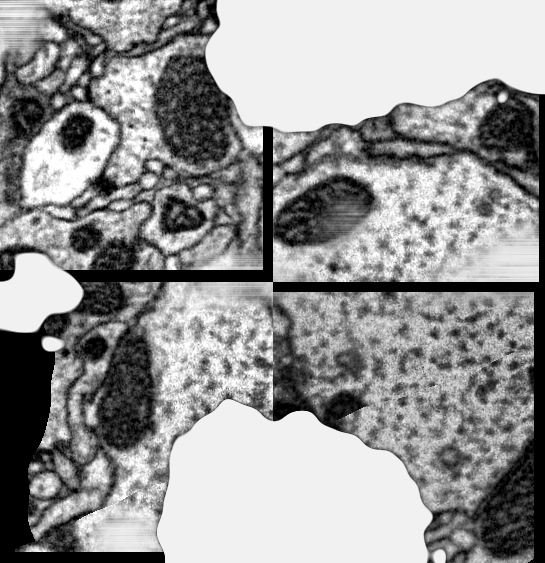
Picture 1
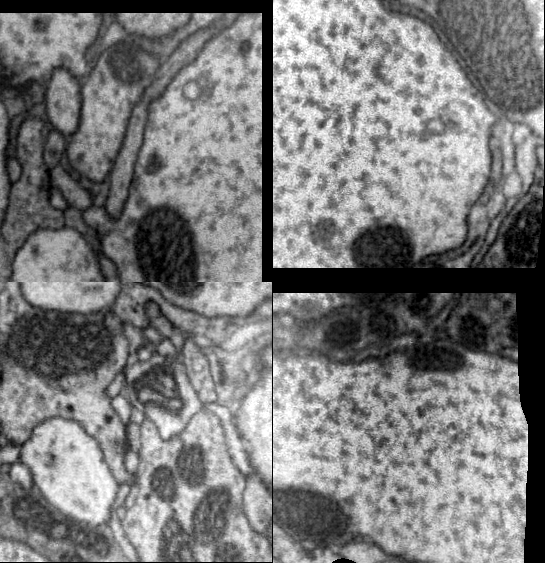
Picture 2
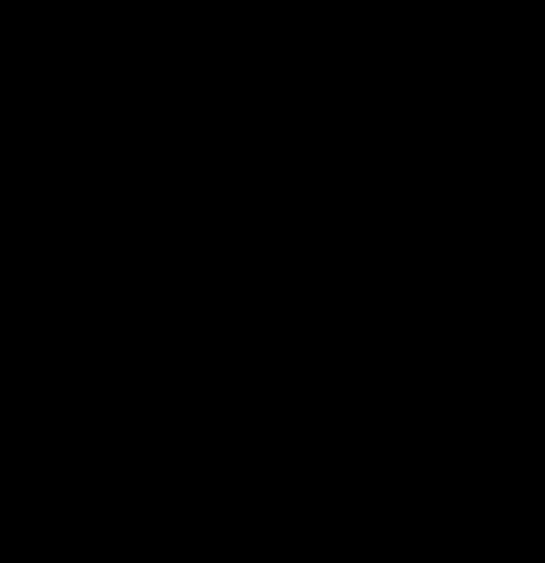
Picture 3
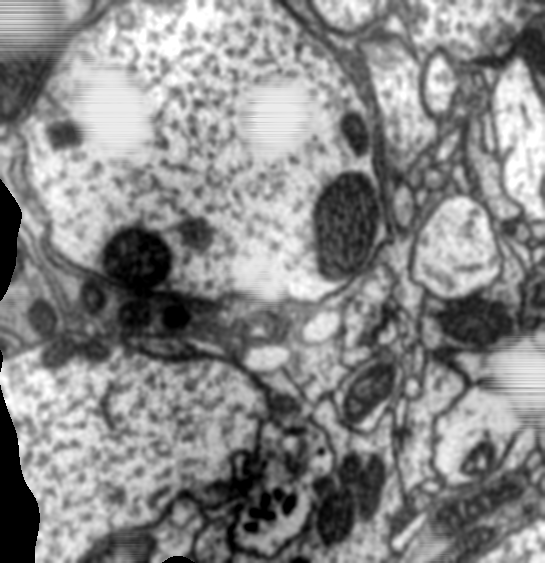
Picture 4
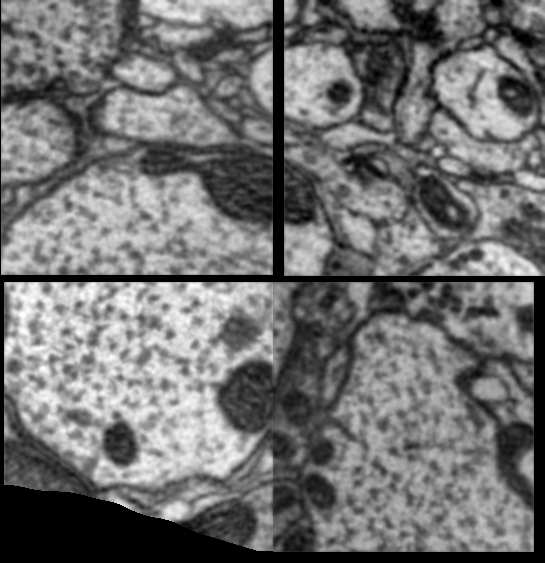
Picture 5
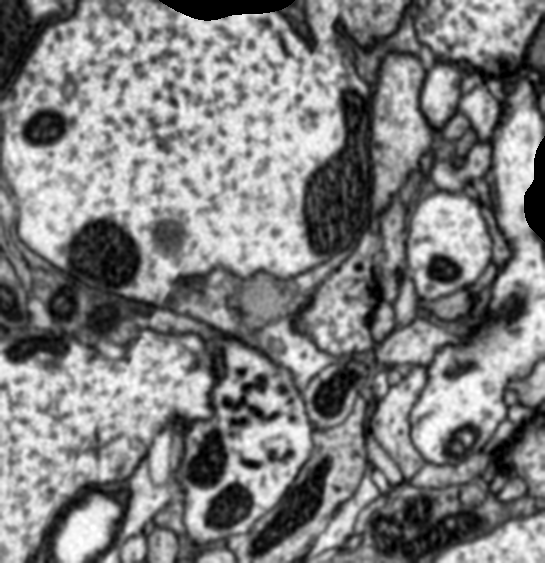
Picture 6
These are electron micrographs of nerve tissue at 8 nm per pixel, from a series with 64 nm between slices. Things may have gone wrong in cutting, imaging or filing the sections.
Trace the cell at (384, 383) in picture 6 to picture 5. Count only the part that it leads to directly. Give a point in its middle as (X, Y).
(452, 166)

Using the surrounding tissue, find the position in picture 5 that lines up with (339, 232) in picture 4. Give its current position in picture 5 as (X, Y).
(260, 197)

